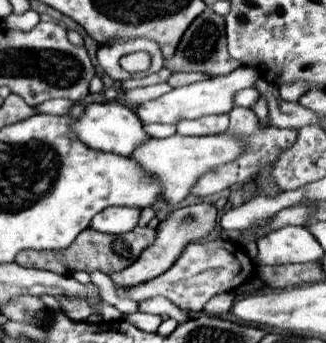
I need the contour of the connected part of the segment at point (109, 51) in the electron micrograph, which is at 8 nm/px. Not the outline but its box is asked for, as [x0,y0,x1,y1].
[97,38,165,82]

